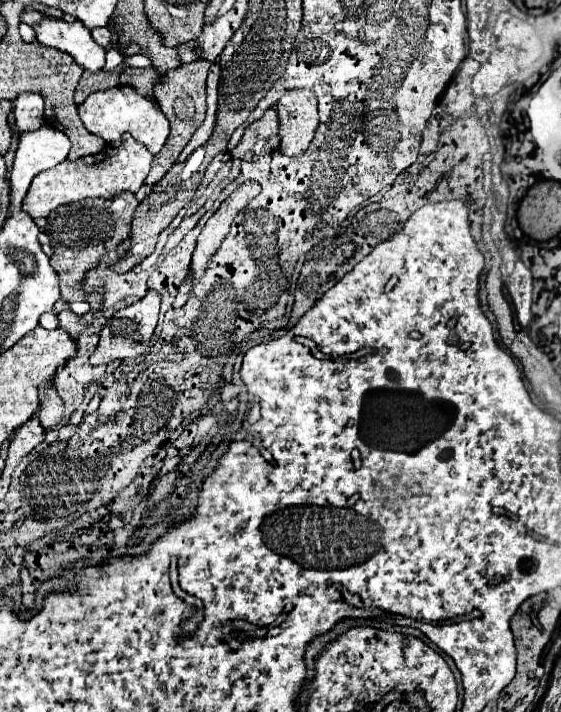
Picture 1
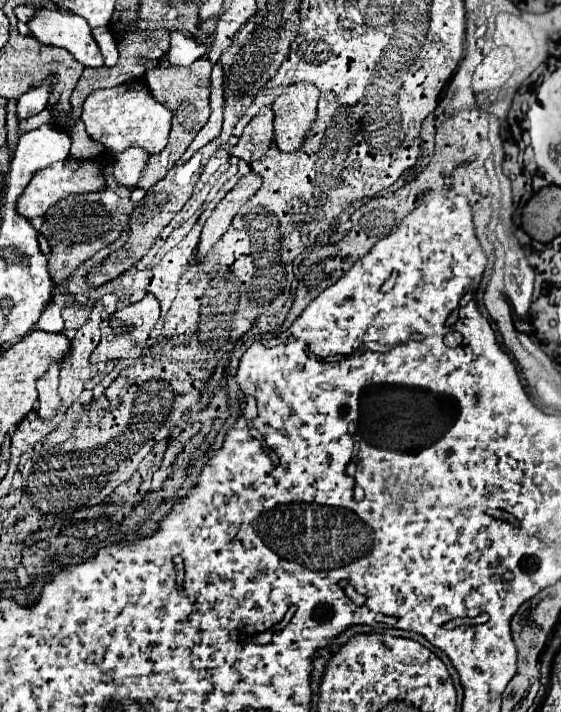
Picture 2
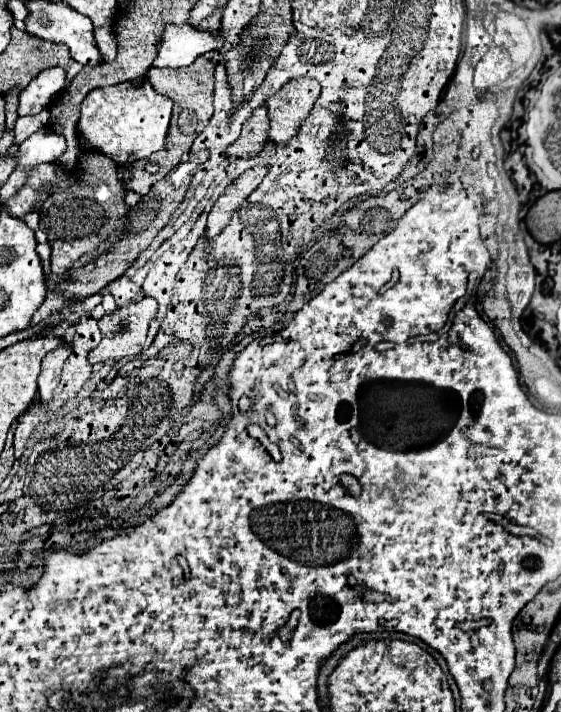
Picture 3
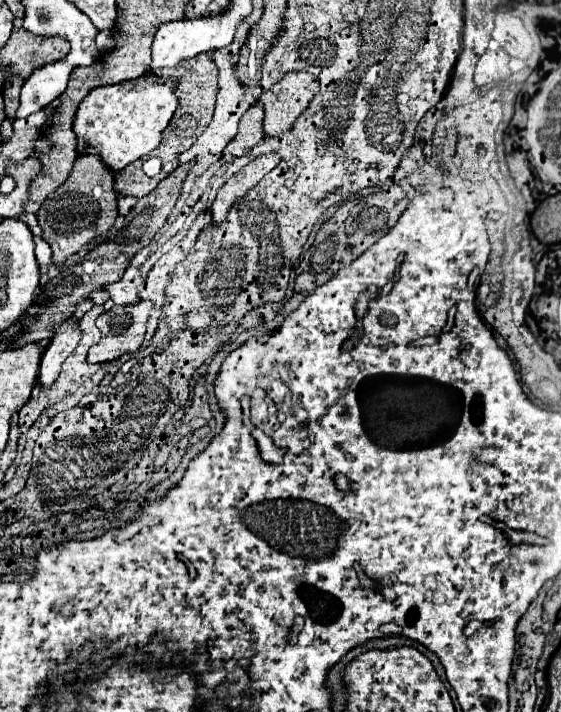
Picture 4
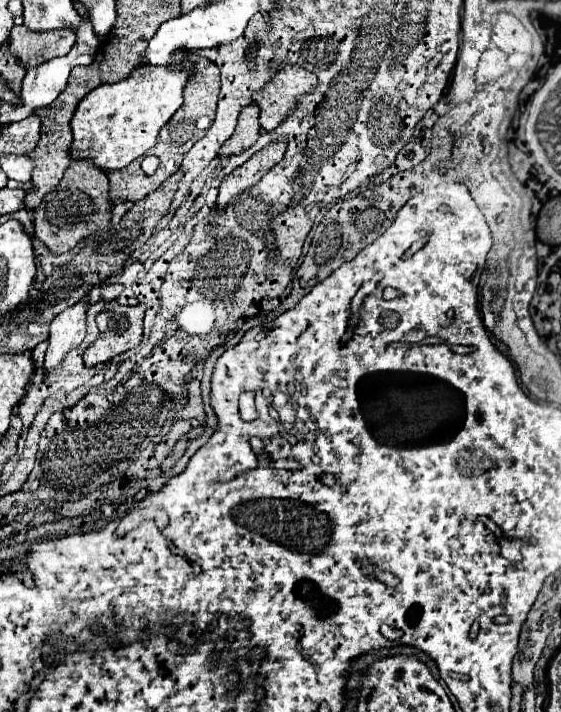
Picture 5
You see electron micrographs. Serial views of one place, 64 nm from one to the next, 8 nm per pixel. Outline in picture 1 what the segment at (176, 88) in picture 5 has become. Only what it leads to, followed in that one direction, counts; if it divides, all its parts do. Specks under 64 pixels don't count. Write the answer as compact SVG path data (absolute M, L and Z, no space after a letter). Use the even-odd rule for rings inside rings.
M114 86L110 90L104 92L96 92L90 94L80 106L78 106L78 114L80 120L84 124L84 128L96 136L100 136L102 140L106 140L106 144L120 144L120 136L124 132L130 132L136 140L140 140L144 146L148 146L148 150L152 154L158 154L160 148L164 146L166 138L168 138L168 120L166 116L156 110L156 106L146 100L144 96L140 96L134 88L130 86Z

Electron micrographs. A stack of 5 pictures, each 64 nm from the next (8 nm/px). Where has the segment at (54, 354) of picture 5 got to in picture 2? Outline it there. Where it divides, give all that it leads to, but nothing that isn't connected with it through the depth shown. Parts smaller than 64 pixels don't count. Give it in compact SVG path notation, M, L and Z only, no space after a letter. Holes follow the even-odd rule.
M60 362L52 364L52 370L48 370L40 380L38 380L38 416L42 420L52 420L58 410L62 408L62 400L58 396L58 370Z

